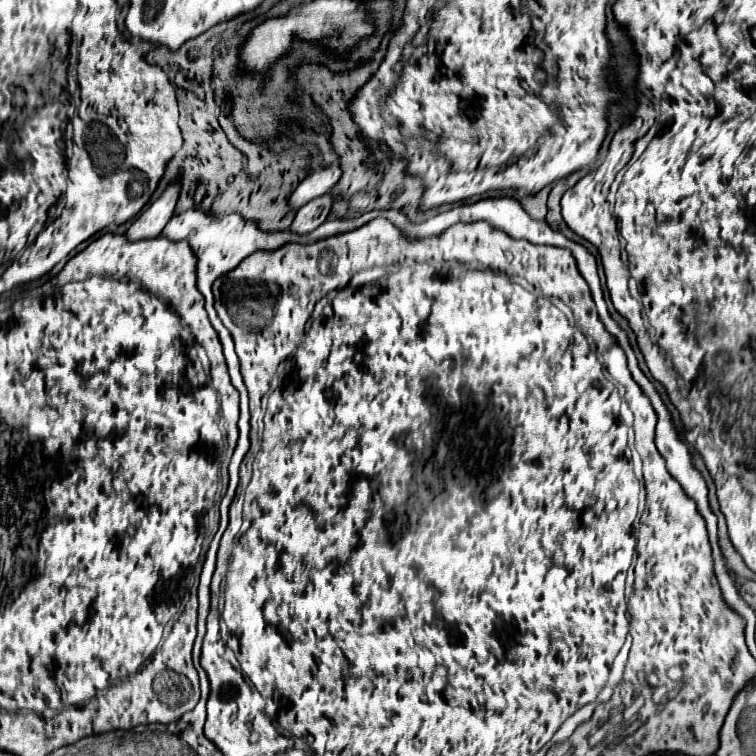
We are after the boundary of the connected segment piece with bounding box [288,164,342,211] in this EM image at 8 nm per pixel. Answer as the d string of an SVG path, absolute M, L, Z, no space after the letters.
M332 164L324 170L318 170L318 172L312 172L310 176L306 176L296 188L294 192L290 194L288 198L288 204L293 210L298 210L304 204L310 202L310 198L318 198L322 194L328 194L330 188L338 182L340 178L340 166L338 164Z

